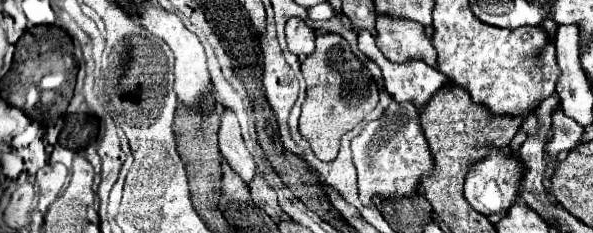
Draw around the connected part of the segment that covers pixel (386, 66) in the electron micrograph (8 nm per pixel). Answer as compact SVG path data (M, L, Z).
M361 31L361 33L359 33L359 49L361 49L369 59L373 59L373 61L381 67L383 79L385 79L385 89L387 89L389 95L391 95L395 101L399 101L399 103L411 101L417 109L421 109L421 107L425 107L425 105L429 103L429 99L431 99L431 97L443 87L443 83L447 81L447 77L445 77L441 71L437 71L437 69L433 69L433 67L427 67L425 61L419 61L419 59L415 59L415 61L405 61L405 63L393 63L393 61L389 61L389 59L377 49L377 45L375 45L375 31Z

